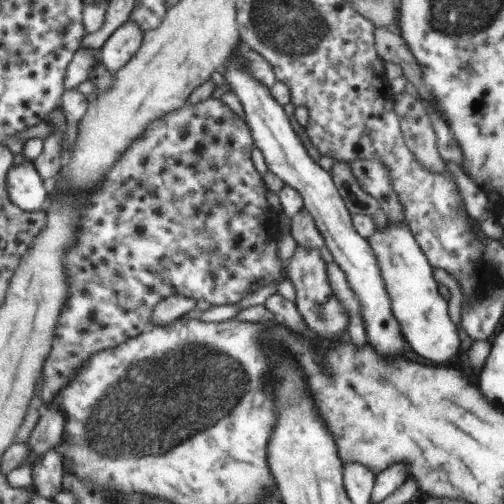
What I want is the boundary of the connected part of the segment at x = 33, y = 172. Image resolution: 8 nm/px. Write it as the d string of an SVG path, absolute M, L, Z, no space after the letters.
M29 159L11 169L7 176L7 188L11 200L26 212L43 210L48 203L49 194L44 189L43 180Z

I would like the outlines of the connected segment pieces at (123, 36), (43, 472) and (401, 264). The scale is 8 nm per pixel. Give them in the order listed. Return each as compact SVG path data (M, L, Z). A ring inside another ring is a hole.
M126 20L119 26L100 49L100 64L108 68L108 72L120 70L142 46L144 32L132 20Z
M59 448L40 456L40 460L31 468L33 485L42 498L52 501L58 492L64 490L65 470L63 469L63 456Z
M404 222L388 223L382 231L374 230L368 244L371 244L372 252L379 261L388 296L391 296L392 312L400 323L409 350L422 356L424 362L440 366L458 354L460 338L456 324L450 320L448 302L438 292L438 284L432 274L434 270L428 264L422 246L416 244L417 240Z

